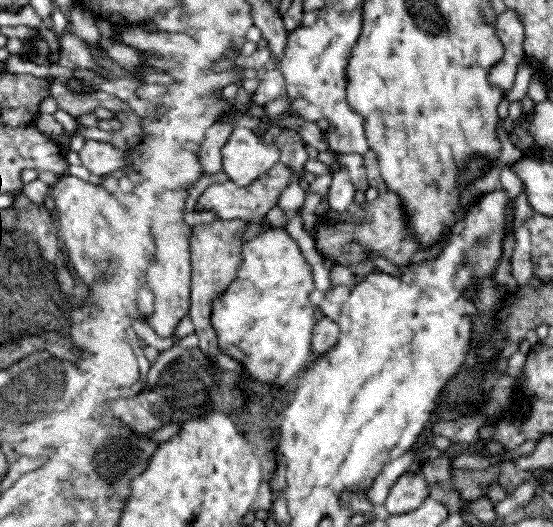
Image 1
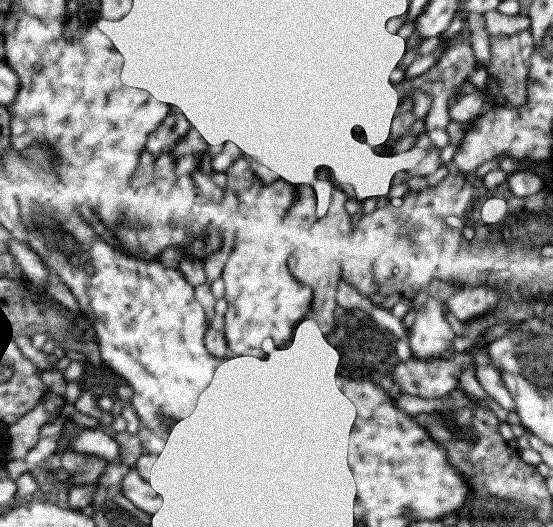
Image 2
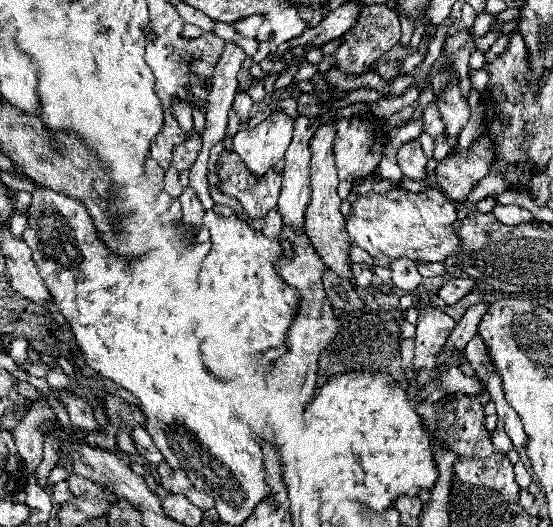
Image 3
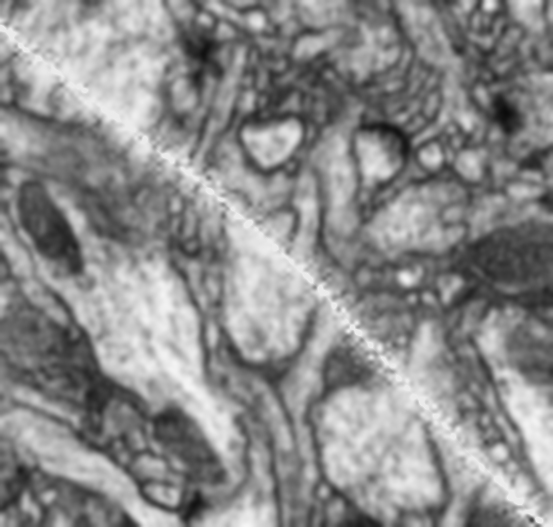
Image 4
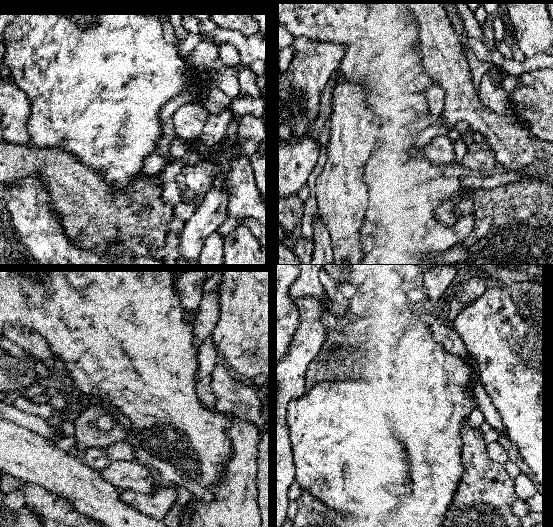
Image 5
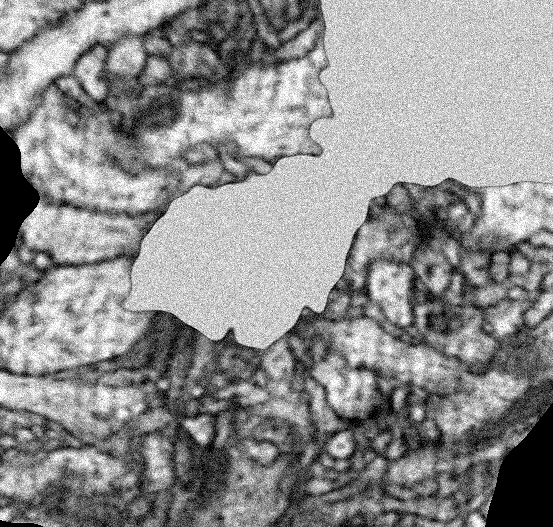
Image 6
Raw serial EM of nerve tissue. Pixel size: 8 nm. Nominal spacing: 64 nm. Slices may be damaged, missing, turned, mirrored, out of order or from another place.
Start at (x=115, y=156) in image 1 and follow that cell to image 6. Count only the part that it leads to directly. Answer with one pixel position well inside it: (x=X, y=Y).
(x=343, y=445)

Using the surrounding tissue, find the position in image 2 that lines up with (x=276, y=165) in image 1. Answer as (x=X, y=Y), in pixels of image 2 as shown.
(x=245, y=163)

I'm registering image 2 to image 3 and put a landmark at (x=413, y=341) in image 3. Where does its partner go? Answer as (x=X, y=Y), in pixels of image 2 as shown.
(x=409, y=348)

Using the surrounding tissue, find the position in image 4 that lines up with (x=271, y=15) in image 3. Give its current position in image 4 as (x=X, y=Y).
(x=275, y=11)

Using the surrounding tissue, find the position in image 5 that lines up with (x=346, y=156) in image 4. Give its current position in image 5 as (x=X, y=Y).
(x=355, y=184)

